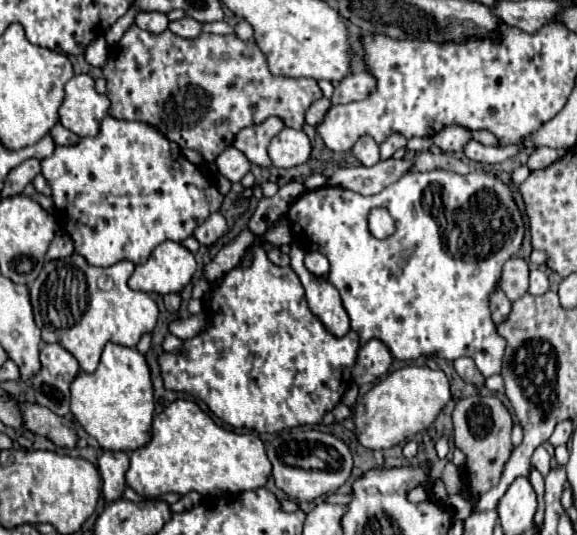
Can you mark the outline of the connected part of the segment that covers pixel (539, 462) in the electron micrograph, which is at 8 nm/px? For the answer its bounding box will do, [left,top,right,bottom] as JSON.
[531,446,551,476]

